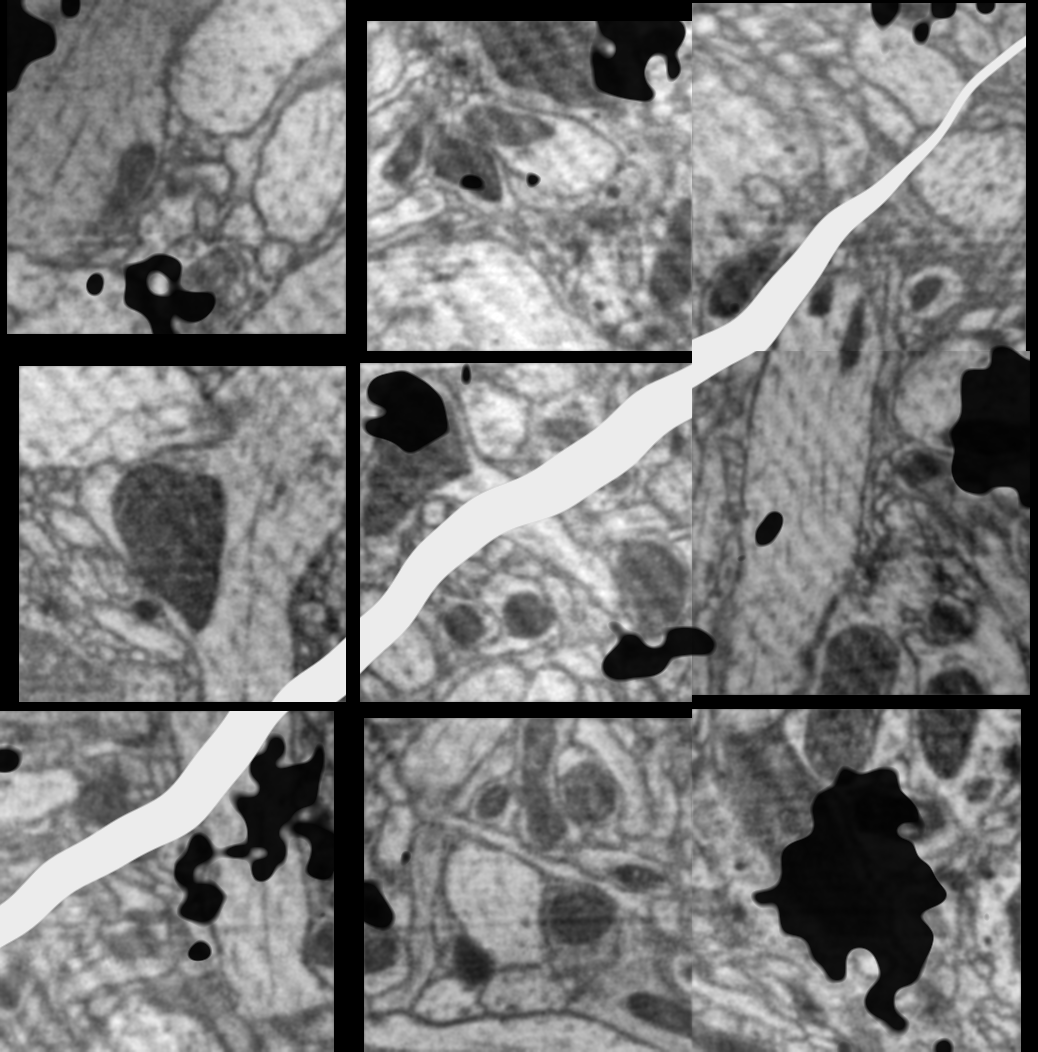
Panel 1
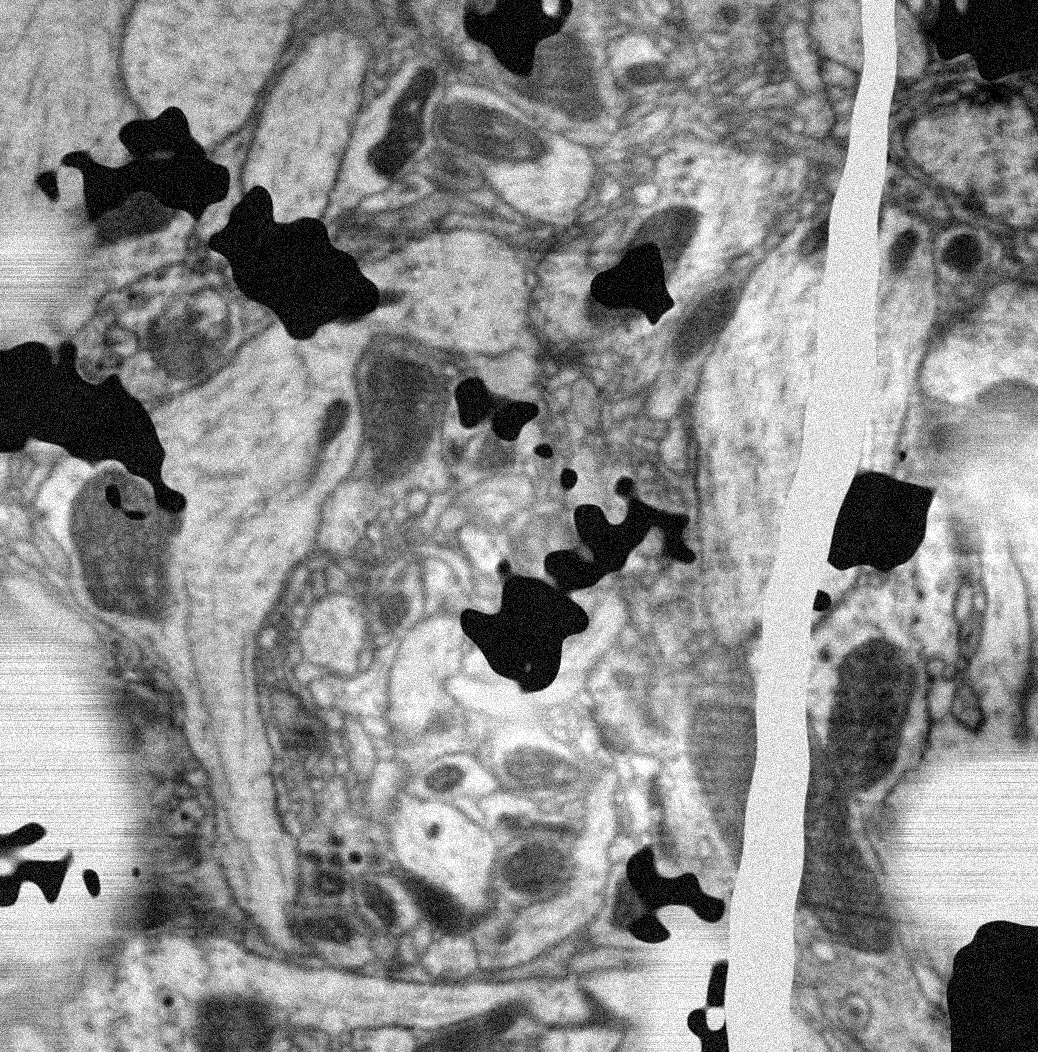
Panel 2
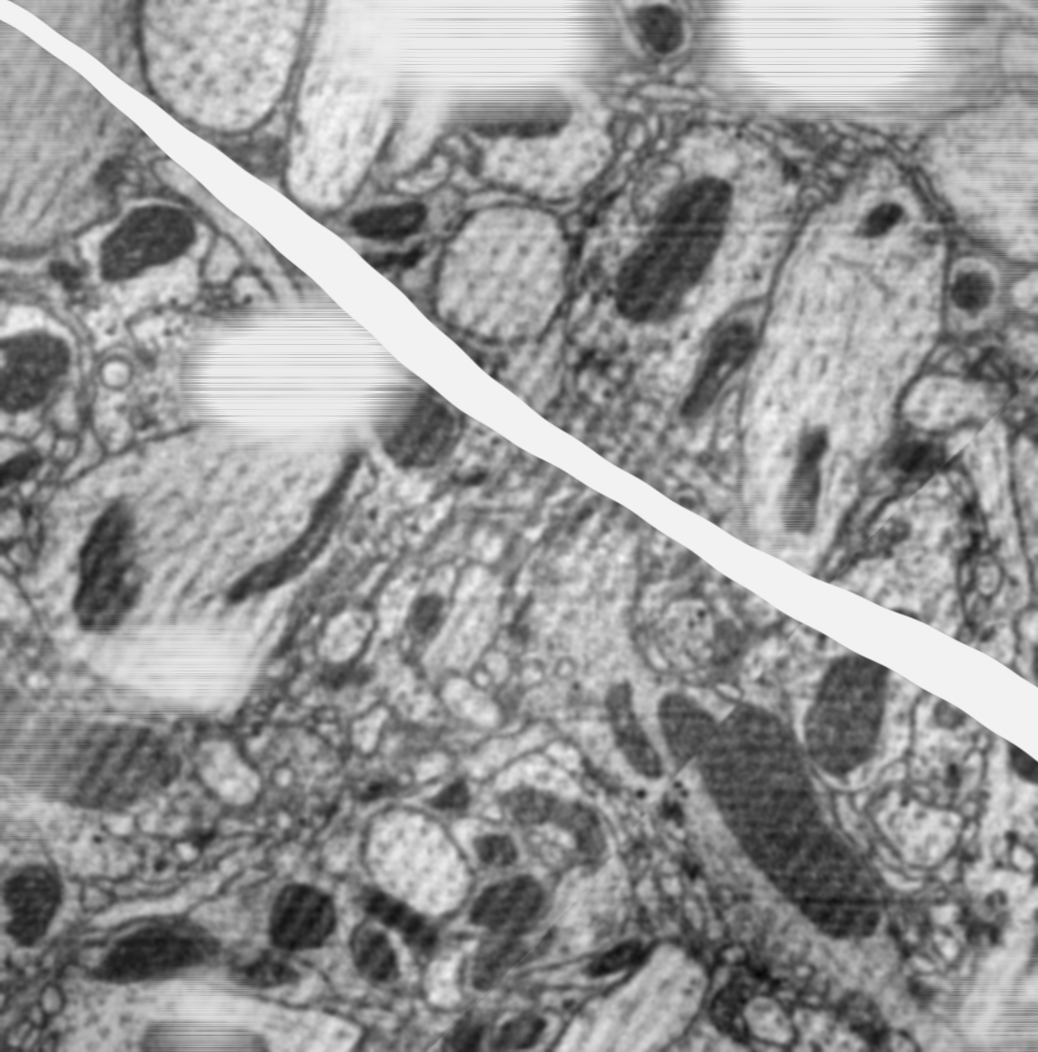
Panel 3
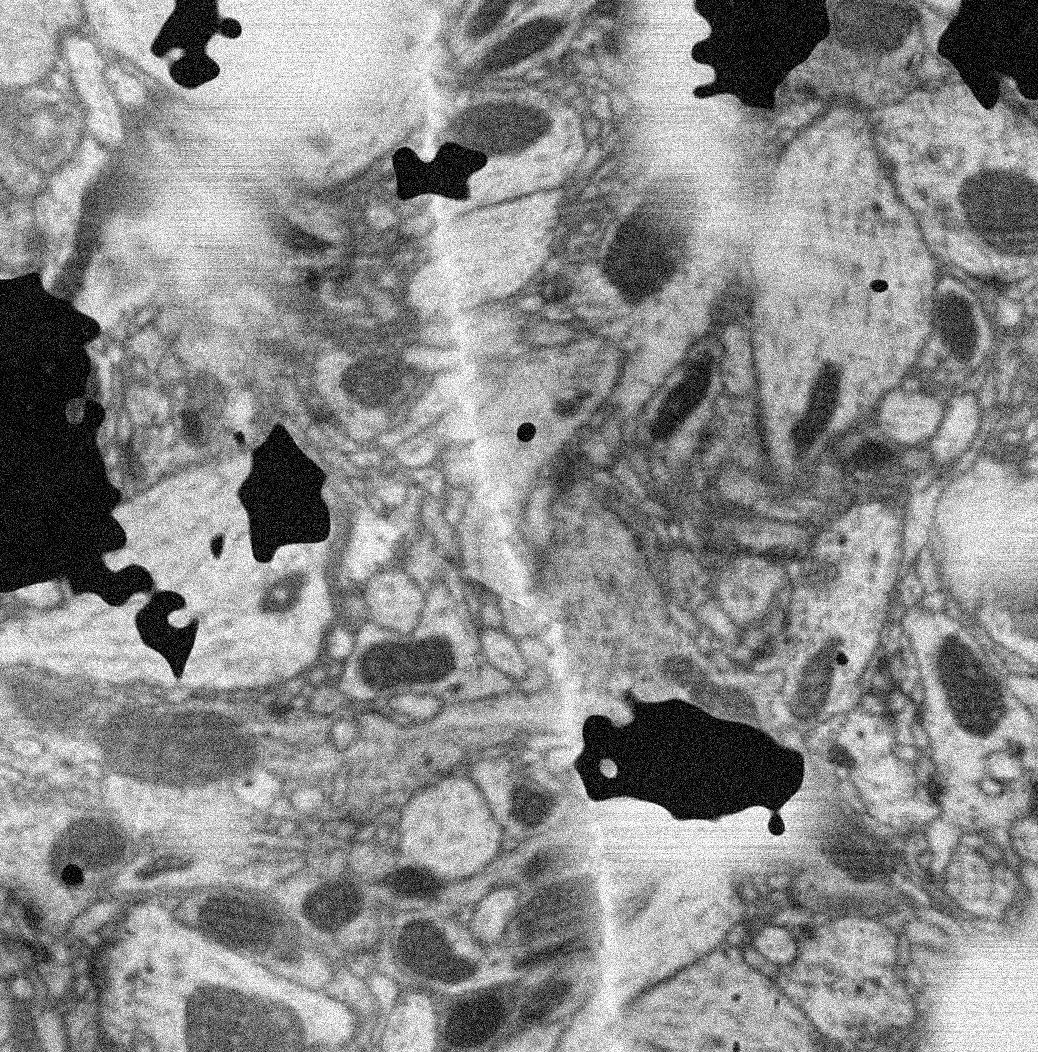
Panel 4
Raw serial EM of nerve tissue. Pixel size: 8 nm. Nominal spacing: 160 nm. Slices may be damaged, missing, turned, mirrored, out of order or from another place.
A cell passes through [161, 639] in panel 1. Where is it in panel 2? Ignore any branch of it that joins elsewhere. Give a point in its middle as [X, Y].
[32, 598]

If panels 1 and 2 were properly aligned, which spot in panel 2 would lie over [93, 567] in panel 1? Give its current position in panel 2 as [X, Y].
[59, 586]

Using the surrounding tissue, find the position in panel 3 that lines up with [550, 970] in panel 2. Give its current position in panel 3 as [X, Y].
[553, 999]

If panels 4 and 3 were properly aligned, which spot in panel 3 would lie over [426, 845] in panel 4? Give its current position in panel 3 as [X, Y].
[381, 864]

